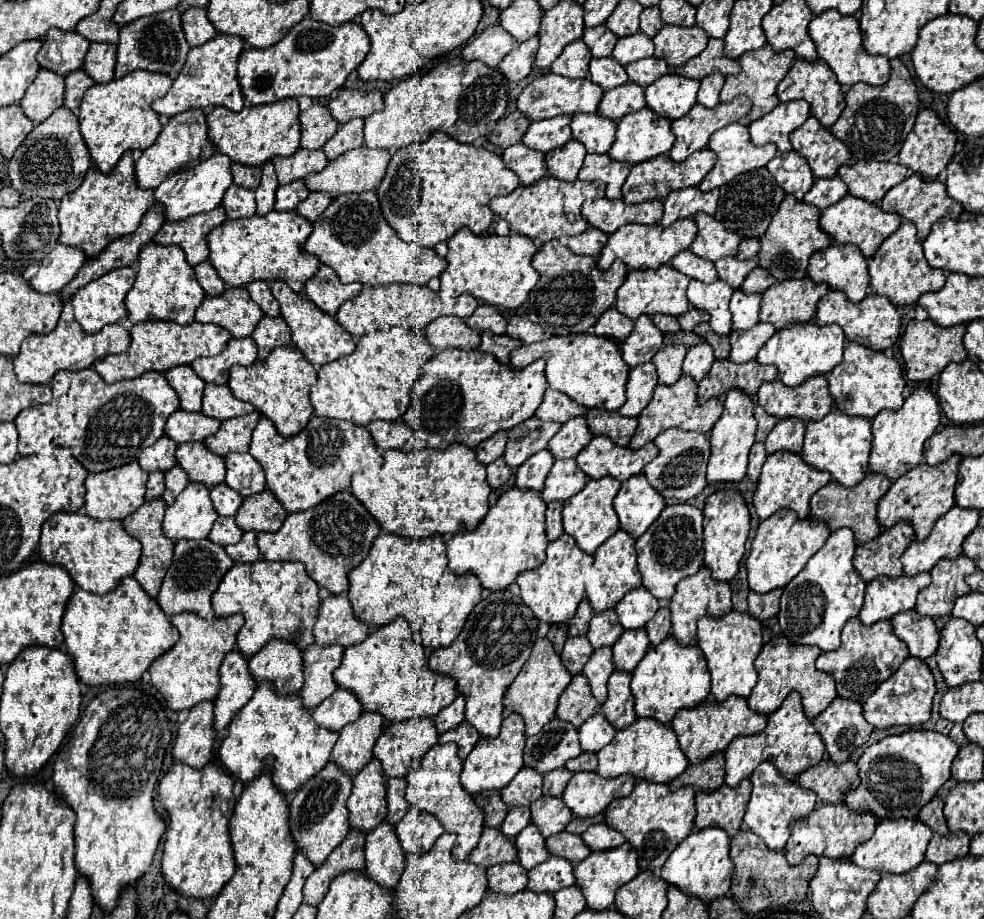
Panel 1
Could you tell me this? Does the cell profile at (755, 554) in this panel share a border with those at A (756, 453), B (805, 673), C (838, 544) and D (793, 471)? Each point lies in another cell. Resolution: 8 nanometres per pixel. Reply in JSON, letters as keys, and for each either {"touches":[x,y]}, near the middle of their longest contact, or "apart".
{"A":"apart","B":"apart","C":{"touches":[807,561]},"D":{"touches":[787,509]}}

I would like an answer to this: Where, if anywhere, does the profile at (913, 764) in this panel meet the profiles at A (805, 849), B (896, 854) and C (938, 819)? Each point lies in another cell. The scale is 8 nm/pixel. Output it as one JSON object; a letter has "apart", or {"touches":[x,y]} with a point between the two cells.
{"A":{"touches":[861,810]},"B":{"touches":[897,818]},"C":{"touches":[924,805]}}

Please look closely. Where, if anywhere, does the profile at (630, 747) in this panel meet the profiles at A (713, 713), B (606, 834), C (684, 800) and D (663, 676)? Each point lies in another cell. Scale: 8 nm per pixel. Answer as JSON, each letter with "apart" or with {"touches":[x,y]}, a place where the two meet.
{"A":{"touches":[679,745]},"B":"apart","C":{"touches":[652,782]},"D":{"touches":[656,720]}}

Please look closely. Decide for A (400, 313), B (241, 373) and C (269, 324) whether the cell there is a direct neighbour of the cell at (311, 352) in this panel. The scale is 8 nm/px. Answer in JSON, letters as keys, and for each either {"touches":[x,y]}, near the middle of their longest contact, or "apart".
{"A":{"touches":[343,327]},"B":{"touches":[303,356]},"C":{"touches":[288,326]}}

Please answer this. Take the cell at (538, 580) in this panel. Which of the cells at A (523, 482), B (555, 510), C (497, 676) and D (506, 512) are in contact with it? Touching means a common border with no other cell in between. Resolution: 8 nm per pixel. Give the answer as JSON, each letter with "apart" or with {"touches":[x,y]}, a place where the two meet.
{"A":"apart","B":{"touches":[557,538]},"C":{"touches":[528,608]},"D":{"touches":[538,565]}}

